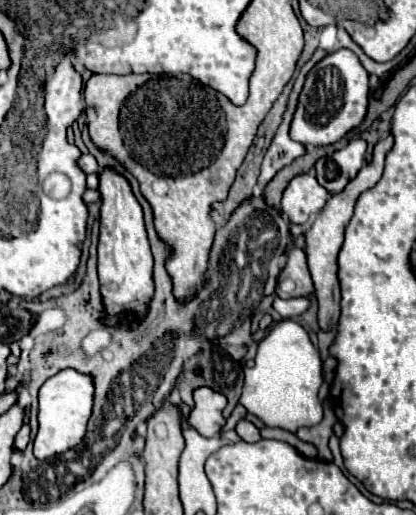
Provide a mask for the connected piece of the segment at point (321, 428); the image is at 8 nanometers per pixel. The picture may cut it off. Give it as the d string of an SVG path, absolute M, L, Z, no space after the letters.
M325 407L325 417L319 425L313 425L313 427L301 427L297 429L297 437L303 439L303 441L309 441L313 443L317 449L319 449L319 459L323 461L333 461L331 457L331 451L327 447L327 441L329 437L333 435L333 425L337 423L337 417L333 413L331 407Z

